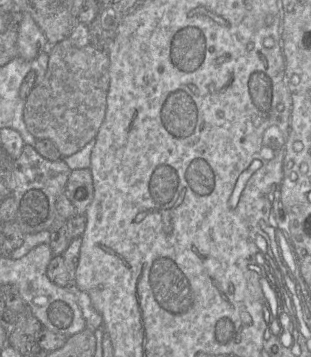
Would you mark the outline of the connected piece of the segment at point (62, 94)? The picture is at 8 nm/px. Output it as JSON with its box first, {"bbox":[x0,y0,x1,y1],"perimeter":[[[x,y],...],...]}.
{"bbox":[23,38,109,157],"perimeter":[[[69,38],[48,49],[49,61],[46,75],[25,99],[23,119],[27,130],[37,140],[48,139],[59,150],[62,157],[67,157],[80,151],[92,139],[96,138],[106,113],[107,94],[109,89],[109,57],[92,45],[76,48]]]}

